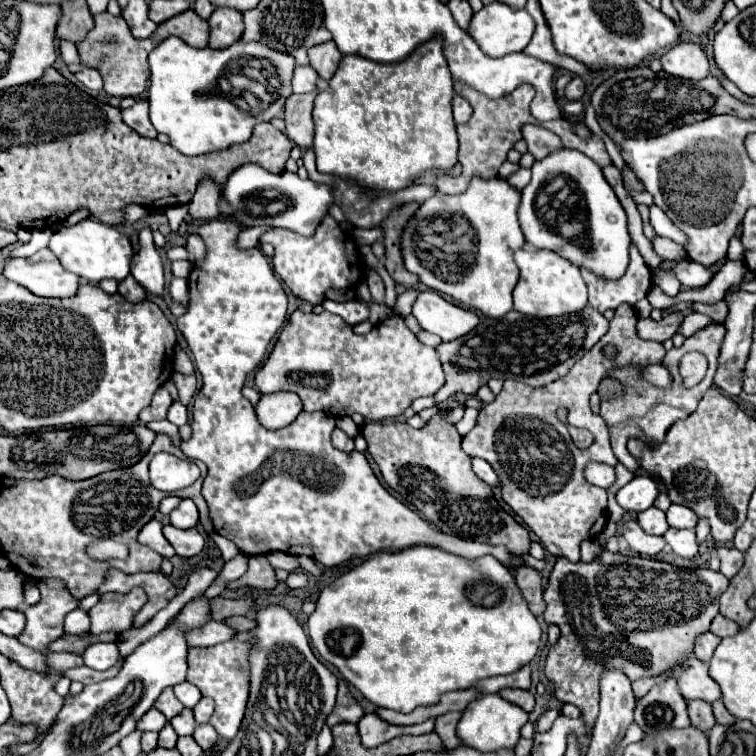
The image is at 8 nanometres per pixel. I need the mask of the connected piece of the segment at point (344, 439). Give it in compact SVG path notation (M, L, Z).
M334 428L334 432L332 432L332 444L338 450L344 450L344 452L352 452L354 450L354 440L346 432L342 432L340 428Z

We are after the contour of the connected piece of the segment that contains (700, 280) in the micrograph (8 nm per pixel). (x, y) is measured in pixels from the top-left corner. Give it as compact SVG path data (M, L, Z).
M680 260L680 262L672 264L672 266L670 266L670 272L672 272L672 274L682 282L682 286L686 286L686 288L702 288L702 286L706 286L706 284L712 280L712 276L714 276L714 272L712 272L710 268L704 268L704 266L696 264L696 262L690 262L690 260Z

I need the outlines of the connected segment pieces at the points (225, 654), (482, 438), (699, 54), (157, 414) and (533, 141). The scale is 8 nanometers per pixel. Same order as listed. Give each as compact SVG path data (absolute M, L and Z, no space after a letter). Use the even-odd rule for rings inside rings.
M230 640L224 644L216 644L214 648L190 648L188 650L188 676L186 680L202 692L202 696L210 696L216 702L210 724L222 738L232 740L240 728L244 718L248 694L250 694L250 644L240 640Z
M630 304L616 308L606 336L602 336L592 352L586 352L564 378L552 384L532 388L518 380L506 380L496 400L482 406L476 426L462 438L462 448L468 456L480 456L494 468L500 480L502 500L524 520L552 556L578 562L580 542L596 538L604 530L608 522L608 494L584 480L584 464L588 464L588 460L604 464L618 462L610 448L610 434L604 418L602 434L596 436L590 448L580 450L574 446L568 428L556 418L556 410L568 408L568 414L592 414L588 398L598 390L606 370L614 366L614 358L636 358L638 364L662 362L666 354L664 346L660 342L642 340L636 332L636 322L638 316ZM606 346L618 348L618 354L612 358L604 356Z
M680 42L670 52L660 58L664 72L684 78L684 80L702 80L708 76L710 64L702 46L692 42Z
M160 386L150 402L148 408L144 408L144 412L140 412L140 422L142 424L148 424L152 420L164 420L166 418L166 412L172 404L172 398L168 394L168 390L164 386Z
M524 126L524 140L528 144L528 152L536 160L544 160L548 154L562 150L562 140L540 126Z

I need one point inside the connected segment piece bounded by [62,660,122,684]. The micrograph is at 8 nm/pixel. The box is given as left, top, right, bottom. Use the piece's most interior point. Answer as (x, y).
(86, 675)

